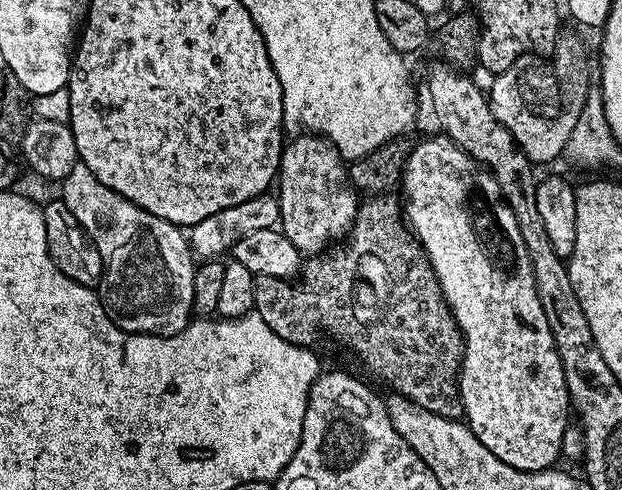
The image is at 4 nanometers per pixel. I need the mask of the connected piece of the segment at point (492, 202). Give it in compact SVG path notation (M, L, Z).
M436 134L430 140L425 140L422 144L414 143L409 153L409 161L405 163L404 173L399 181L399 188L405 191L403 196L403 210L407 219L408 227L417 237L433 267L433 272L437 275L437 280L441 283L445 300L449 303L449 308L453 311L457 327L461 329L461 336L465 342L465 354L462 357L461 374L459 377L459 391L461 393L461 406L467 423L477 437L507 466L515 466L515 470L524 472L543 472L547 468L554 467L562 459L561 447L563 446L563 434L567 427L565 419L571 416L571 401L569 398L569 387L565 381L565 371L563 362L559 358L559 350L553 341L551 326L547 322L547 314L543 314L543 302L539 302L537 291L535 290L535 270L531 270L531 258L527 258L527 246L523 246L523 234L519 234L519 222L515 222L515 214L511 206L501 199L501 191L497 185L497 180L493 177L485 165L471 158L467 153L450 140L444 134Z

